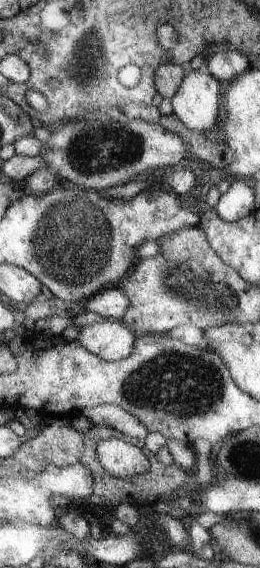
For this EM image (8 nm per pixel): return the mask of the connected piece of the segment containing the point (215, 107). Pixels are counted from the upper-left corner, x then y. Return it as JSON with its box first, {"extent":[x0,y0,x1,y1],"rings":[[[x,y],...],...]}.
{"extent":[169,70,223,134],"rings":[[[187,70],[177,92],[169,98],[173,114],[179,118],[181,126],[201,134],[217,128],[219,104],[223,84],[213,78],[209,72]]]}

